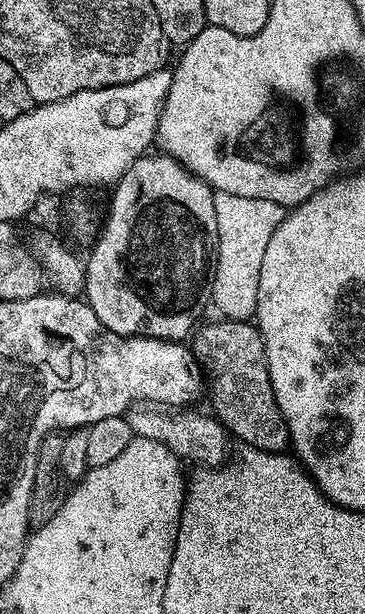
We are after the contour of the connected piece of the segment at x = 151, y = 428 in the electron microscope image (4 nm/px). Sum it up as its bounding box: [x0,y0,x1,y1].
[125,410,232,469]

